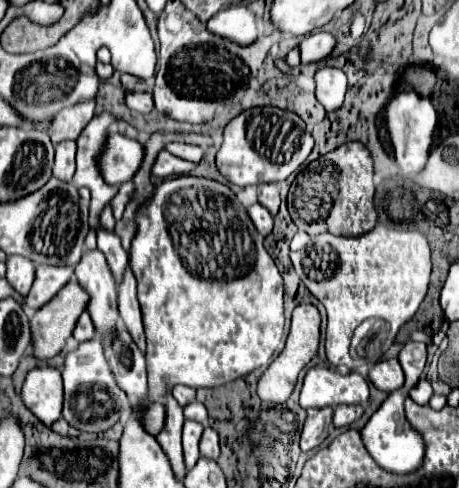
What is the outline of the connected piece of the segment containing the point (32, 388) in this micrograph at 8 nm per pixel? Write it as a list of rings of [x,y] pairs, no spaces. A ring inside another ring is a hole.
[[[37,366],[33,368],[25,384],[21,388],[21,398],[27,408],[43,420],[43,424],[51,426],[57,418],[61,418],[63,406],[63,380],[61,372],[51,366]]]

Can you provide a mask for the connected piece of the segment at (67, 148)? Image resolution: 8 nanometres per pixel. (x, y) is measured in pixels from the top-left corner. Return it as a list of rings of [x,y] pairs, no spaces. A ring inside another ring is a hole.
[[[63,140],[55,146],[55,166],[53,166],[53,176],[59,180],[71,180],[75,172],[75,142],[73,140]]]

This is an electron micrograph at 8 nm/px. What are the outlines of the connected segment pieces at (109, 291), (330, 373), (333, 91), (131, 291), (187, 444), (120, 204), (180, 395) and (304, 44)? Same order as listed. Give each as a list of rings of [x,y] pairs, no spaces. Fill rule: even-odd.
[[[97,248],[83,252],[81,262],[75,266],[75,278],[91,296],[87,312],[97,332],[109,338],[117,322],[117,286],[103,252]]]
[[[311,368],[303,380],[303,388],[301,388],[301,406],[307,408],[331,408],[334,414],[334,408],[330,406],[339,406],[339,404],[365,404],[369,398],[369,386],[367,380],[357,374],[339,374],[338,371],[331,368]]]
[[[323,66],[315,74],[317,82],[317,100],[325,106],[327,112],[341,108],[345,90],[347,90],[347,76],[343,70],[333,66]]]
[[[129,264],[125,268],[123,280],[119,284],[119,314],[121,314],[127,330],[131,332],[133,340],[137,342],[137,346],[145,352],[143,318],[141,318],[141,310],[139,310],[139,302],[137,302],[137,280],[135,280],[135,274]]]
[[[185,422],[183,426],[183,456],[185,456],[185,466],[187,470],[193,468],[197,464],[197,460],[201,458],[199,454],[199,440],[203,434],[203,424],[199,422]]]
[[[125,182],[119,186],[119,192],[115,196],[115,200],[111,200],[111,206],[113,206],[113,214],[115,214],[115,220],[121,220],[127,204],[131,202],[135,194],[135,184],[133,182]]]
[[[175,386],[173,388],[173,398],[179,402],[179,406],[187,406],[189,402],[195,400],[195,390],[189,386]]]
[[[313,32],[307,38],[301,40],[299,44],[299,54],[301,54],[301,64],[313,64],[331,54],[335,46],[335,38],[327,32]]]

